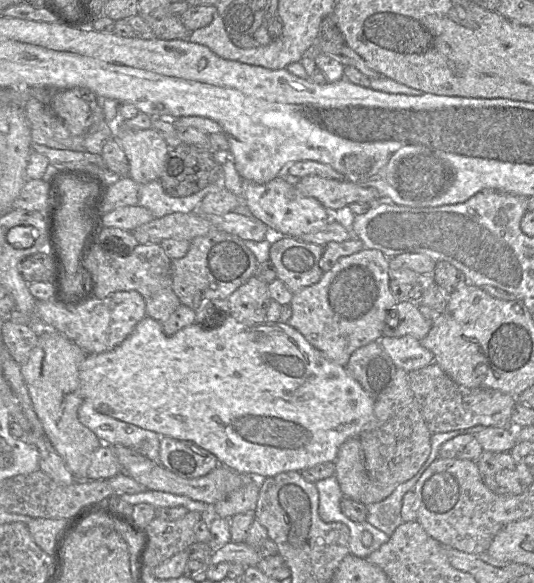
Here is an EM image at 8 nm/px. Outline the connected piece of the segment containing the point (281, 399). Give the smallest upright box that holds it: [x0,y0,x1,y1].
[79,315,376,480]

